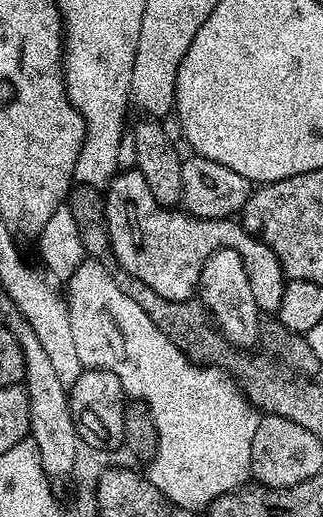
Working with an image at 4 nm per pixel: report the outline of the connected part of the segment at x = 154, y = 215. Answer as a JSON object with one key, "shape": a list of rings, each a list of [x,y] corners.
{"shape":[[[136,169],[120,170],[105,188],[105,217],[107,218],[107,228],[109,237],[113,245],[115,260],[120,267],[137,277],[137,281],[145,281],[153,293],[161,293],[161,297],[169,297],[169,301],[185,301],[196,294],[201,269],[205,261],[215,252],[225,249],[233,249],[237,257],[241,257],[245,273],[249,277],[249,285],[253,289],[253,301],[257,301],[260,312],[278,312],[285,285],[288,280],[281,269],[281,261],[277,261],[277,253],[269,249],[259,238],[243,228],[242,222],[234,218],[229,219],[199,219],[195,215],[187,214],[186,210],[170,211],[167,207],[162,207],[160,200],[149,191],[149,185],[145,183],[145,177]]]}

